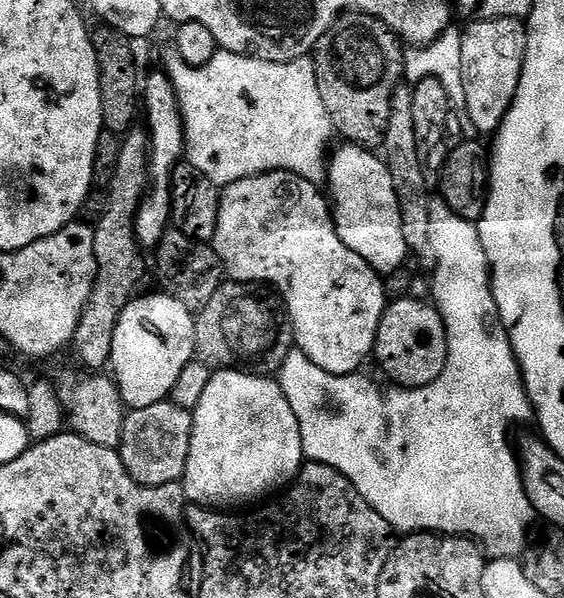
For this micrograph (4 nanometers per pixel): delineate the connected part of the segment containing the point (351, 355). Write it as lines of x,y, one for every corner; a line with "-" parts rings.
260,173
254,177
247,179
239,179
235,183
224,186
223,192
220,194
219,200
219,217
217,226
211,242
211,248
217,255
218,262
223,266
224,272
229,273
234,282
237,283
264,283
277,290
285,300
285,306
289,312
291,319
291,327
293,328
292,344
301,350
303,355
307,355
307,359
311,359
311,363
315,363
315,367
323,367
323,371
331,371
331,375
347,375
348,373
356,374
357,369
365,360
370,360
371,354
374,352
377,343
377,332
379,331
379,323
385,314
387,298
385,295
385,283
382,274
376,273
363,259
359,259
359,255
355,255
355,251
351,251
339,239
337,228
333,222
333,214
331,205
328,200
317,190
318,186
314,182
307,181
302,177
297,177
293,173

